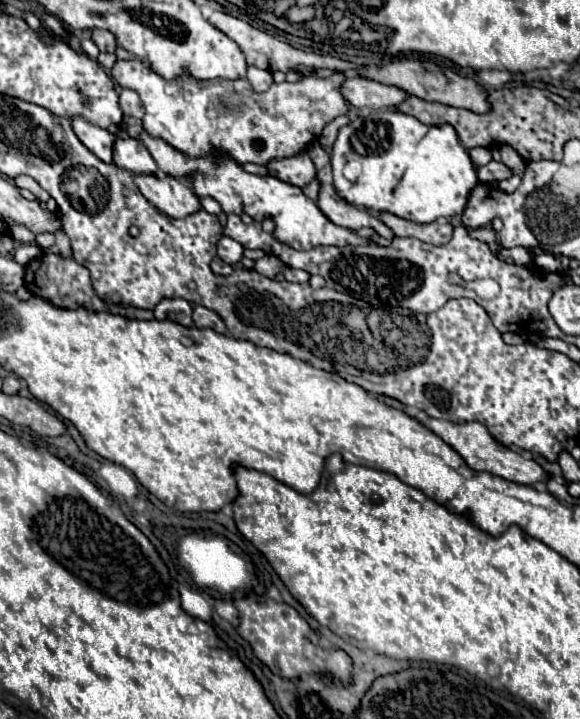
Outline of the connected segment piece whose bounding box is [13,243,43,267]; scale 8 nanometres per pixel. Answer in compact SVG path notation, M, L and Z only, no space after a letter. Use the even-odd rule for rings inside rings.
M21 245L17 251L15 251L15 255L13 255L13 259L19 263L19 265L27 265L31 259L35 259L35 257L39 257L43 251L37 247L37 245Z

